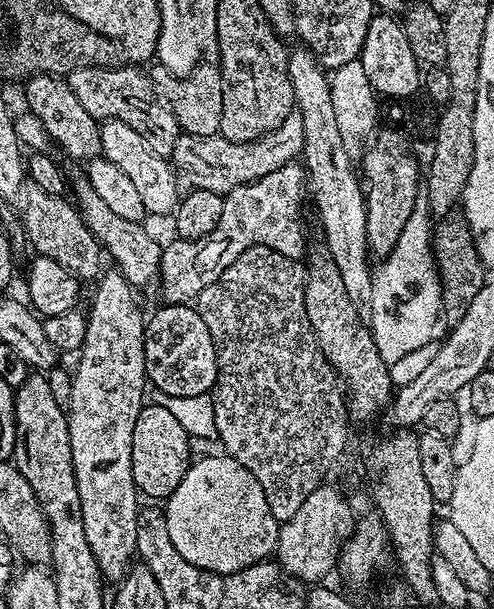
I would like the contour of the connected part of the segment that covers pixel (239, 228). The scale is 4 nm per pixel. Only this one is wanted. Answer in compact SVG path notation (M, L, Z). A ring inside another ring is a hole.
M294 161L277 171L259 177L254 183L242 183L225 195L225 218L215 225L208 239L174 238L174 243L165 243L161 253L159 283L165 286L166 300L169 303L189 303L196 300L207 285L221 276L227 265L234 263L239 256L254 245L274 247L283 257L300 260L306 254L305 227L301 224L301 190L307 187L307 175L300 162Z

